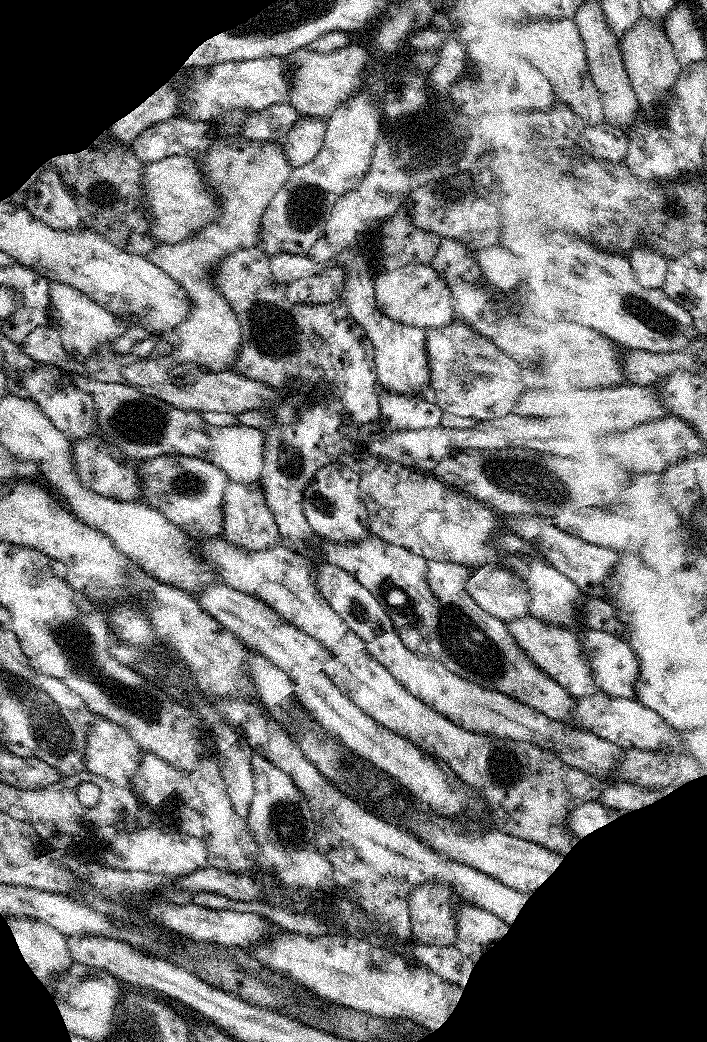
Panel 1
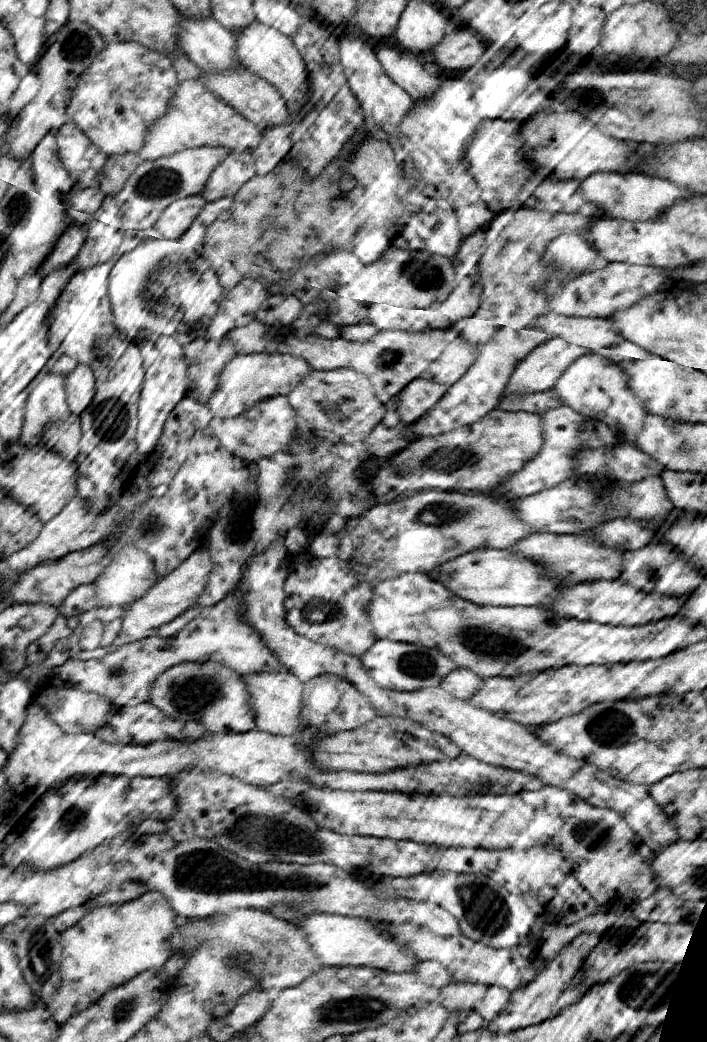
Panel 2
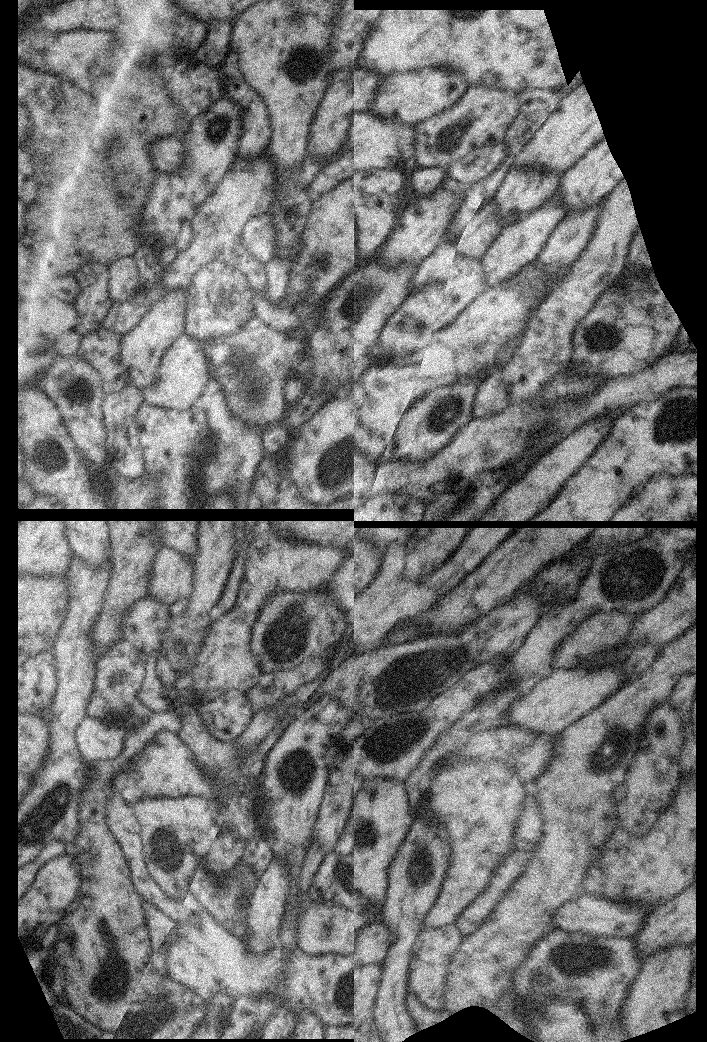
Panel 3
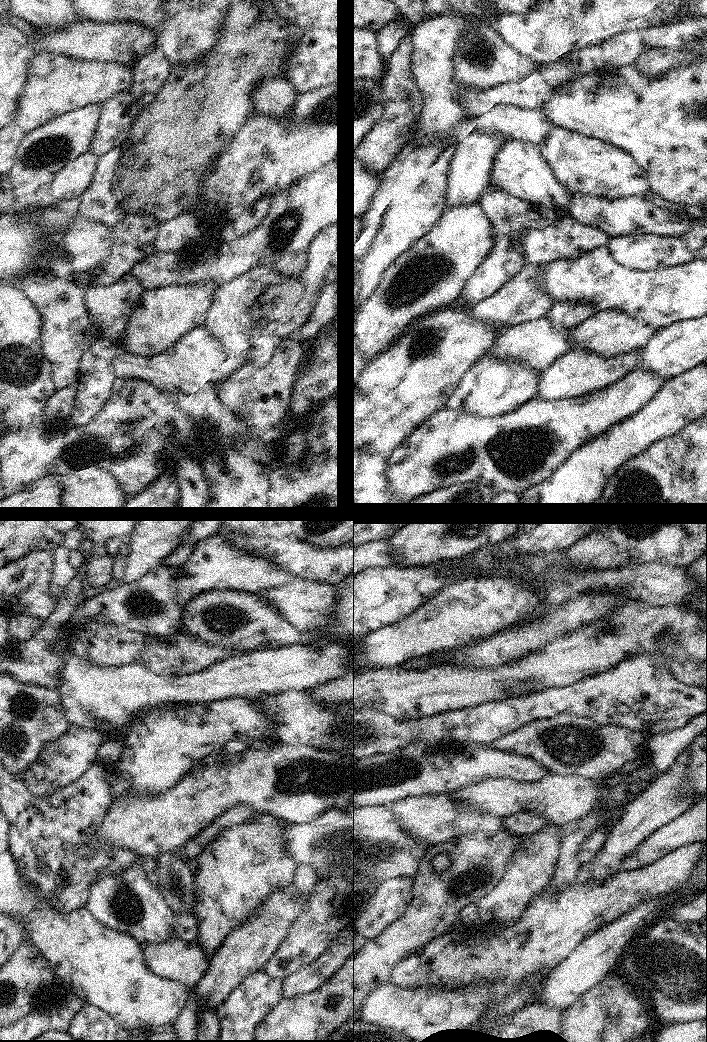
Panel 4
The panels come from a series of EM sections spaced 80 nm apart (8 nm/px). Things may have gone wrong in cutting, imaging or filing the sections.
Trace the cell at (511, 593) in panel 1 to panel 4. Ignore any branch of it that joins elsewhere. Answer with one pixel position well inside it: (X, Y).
(492, 386)

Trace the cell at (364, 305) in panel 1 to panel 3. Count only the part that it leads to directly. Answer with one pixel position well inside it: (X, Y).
(185, 368)

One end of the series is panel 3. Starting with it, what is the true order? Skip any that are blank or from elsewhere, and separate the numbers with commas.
3, 2, 4, 1

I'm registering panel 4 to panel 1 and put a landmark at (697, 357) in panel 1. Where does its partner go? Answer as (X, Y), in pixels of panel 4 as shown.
(390, 101)

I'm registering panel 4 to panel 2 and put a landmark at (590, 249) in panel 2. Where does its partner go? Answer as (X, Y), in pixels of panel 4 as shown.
(508, 51)

